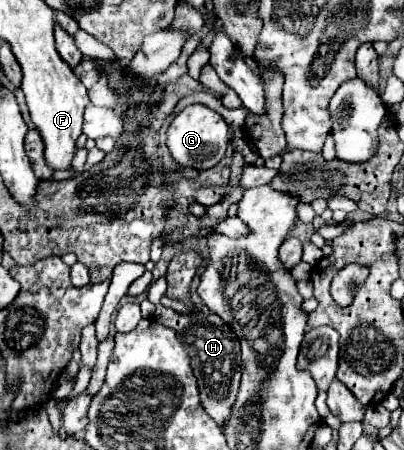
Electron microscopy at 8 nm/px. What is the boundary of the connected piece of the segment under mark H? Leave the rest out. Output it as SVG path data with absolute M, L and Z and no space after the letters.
M164 277L152 282L148 288L148 300L154 303L155 319L163 325L169 325L177 331L179 341L183 343L185 351L191 355L191 365L195 371L195 377L199 381L199 393L201 393L201 405L209 413L211 419L217 421L217 425L223 425L227 417L231 415L231 405L235 401L235 393L239 389L241 379L241 351L239 351L239 339L233 333L233 329L223 323L217 315L177 315L173 309L163 307L160 300L167 290L167 282Z

